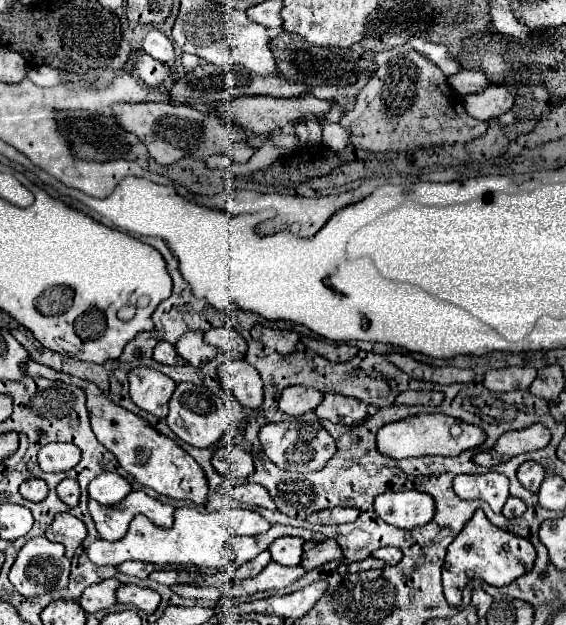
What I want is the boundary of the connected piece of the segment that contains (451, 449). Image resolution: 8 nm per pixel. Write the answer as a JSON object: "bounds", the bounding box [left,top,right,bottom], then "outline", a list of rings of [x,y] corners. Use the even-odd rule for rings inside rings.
{"bounds":[376,415,486,459],"outline":[[[416,415],[416,417],[406,417],[402,421],[394,421],[388,423],[384,427],[378,429],[376,435],[376,443],[378,443],[378,451],[386,457],[392,459],[408,459],[408,457],[426,457],[426,455],[440,455],[440,457],[454,457],[460,455],[466,449],[478,447],[486,441],[486,433],[470,423],[462,423],[462,435],[460,437],[452,437],[450,435],[450,425],[454,425],[456,419],[448,417],[448,415]]]}

